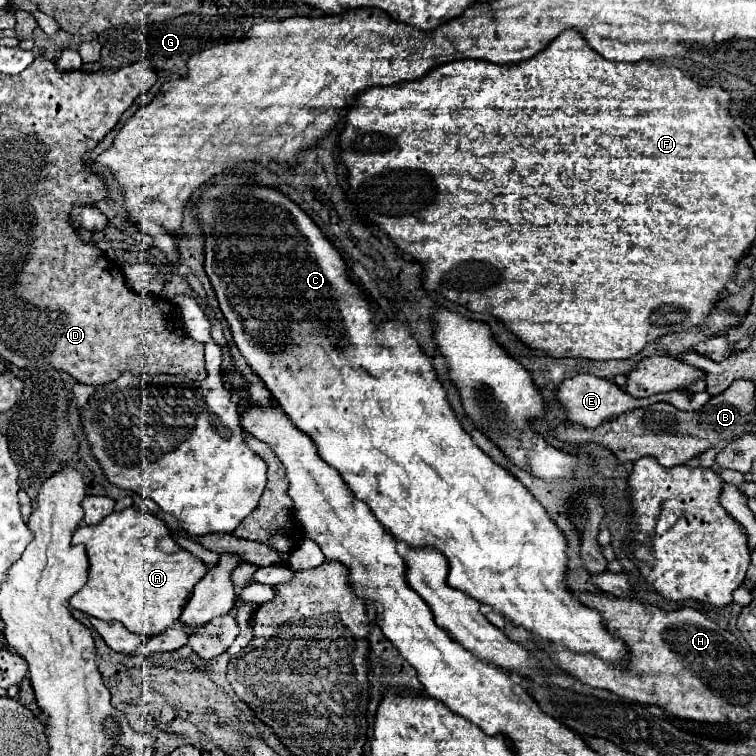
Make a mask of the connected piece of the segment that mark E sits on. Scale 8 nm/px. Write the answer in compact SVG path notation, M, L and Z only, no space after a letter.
M578 374L578 376L570 378L570 380L564 380L558 386L556 400L564 408L564 418L568 422L582 424L586 428L596 428L596 426L600 426L600 424L604 424L608 420L614 420L622 412L628 412L628 410L634 410L634 408L642 406L638 398L632 398L630 394L624 394L622 388L618 388L612 380L590 376L590 374Z

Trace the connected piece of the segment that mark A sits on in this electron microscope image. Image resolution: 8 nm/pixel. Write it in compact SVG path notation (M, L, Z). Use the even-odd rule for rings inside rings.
M126 508L122 512L112 512L106 516L100 524L96 526L86 526L82 524L76 528L72 536L72 544L84 544L86 546L86 556L88 556L88 582L82 586L80 592L76 592L68 602L72 608L98 618L98 620L118 620L122 622L130 632L136 632L144 638L156 636L164 632L172 622L178 620L180 612L188 604L192 590L196 582L206 574L206 564L192 556L190 552L182 550L174 538L170 536L168 528L164 526L162 520L156 516L138 512L136 508Z

